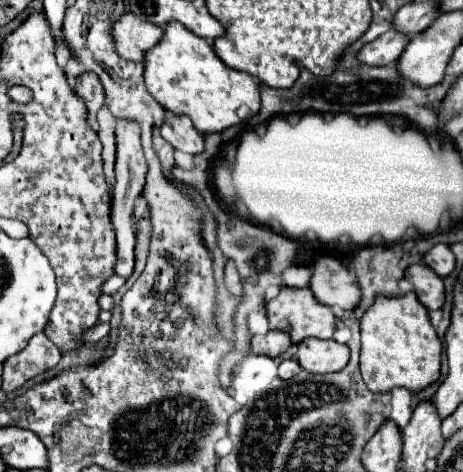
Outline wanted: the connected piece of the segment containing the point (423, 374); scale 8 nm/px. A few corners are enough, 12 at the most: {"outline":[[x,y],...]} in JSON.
{"outline":[[415,293],[361,317],[375,393],[439,379],[441,341]]}

